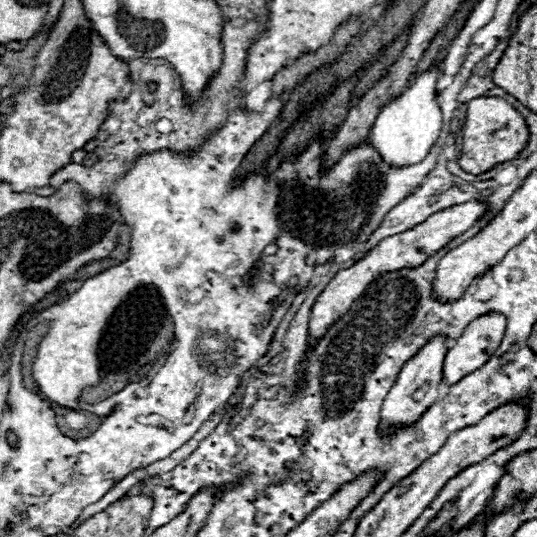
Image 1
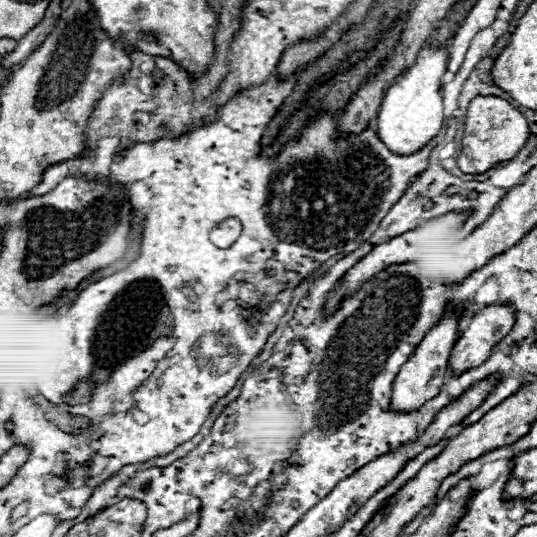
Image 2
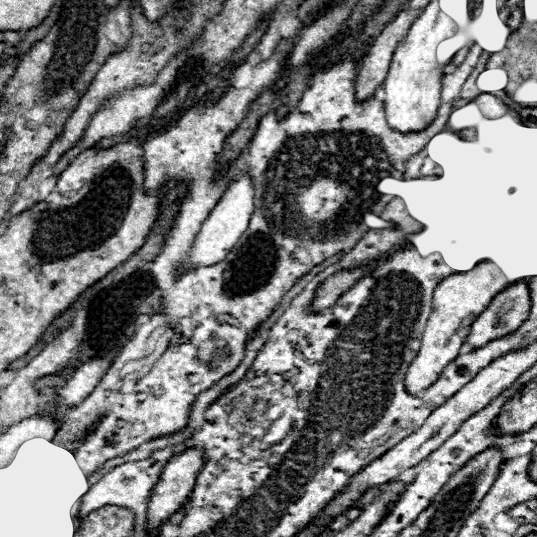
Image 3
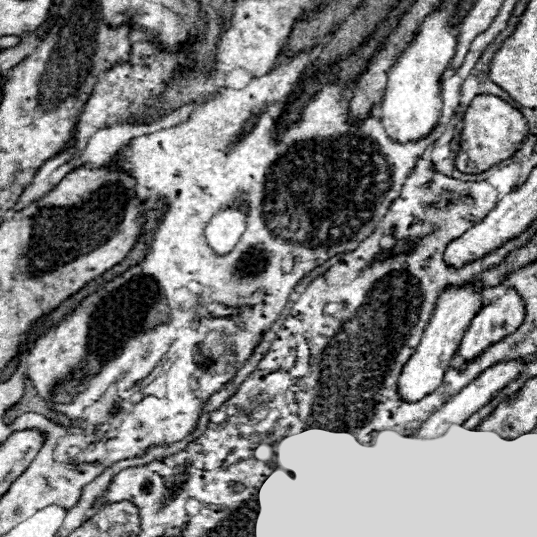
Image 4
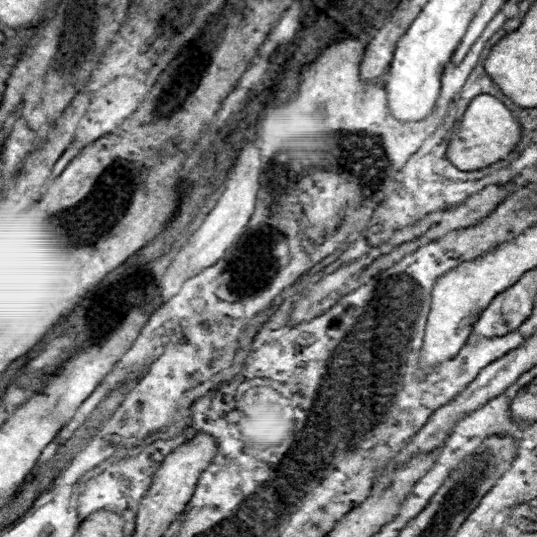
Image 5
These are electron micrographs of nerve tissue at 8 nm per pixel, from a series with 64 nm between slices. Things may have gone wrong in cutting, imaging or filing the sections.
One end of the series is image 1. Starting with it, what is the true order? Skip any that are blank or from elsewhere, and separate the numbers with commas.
1, 2, 4, 3, 5

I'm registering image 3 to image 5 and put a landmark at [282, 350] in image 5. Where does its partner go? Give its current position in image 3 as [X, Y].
[282, 350]

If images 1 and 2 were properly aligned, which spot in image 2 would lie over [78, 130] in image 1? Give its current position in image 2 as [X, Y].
[78, 130]

